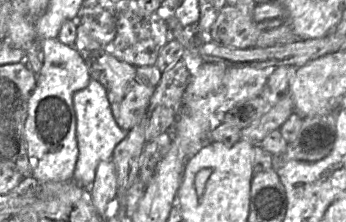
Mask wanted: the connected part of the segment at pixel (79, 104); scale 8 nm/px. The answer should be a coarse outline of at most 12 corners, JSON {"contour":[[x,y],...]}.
{"contour":[[106,90],[75,92],[75,183],[90,188],[101,161],[128,134]]}

